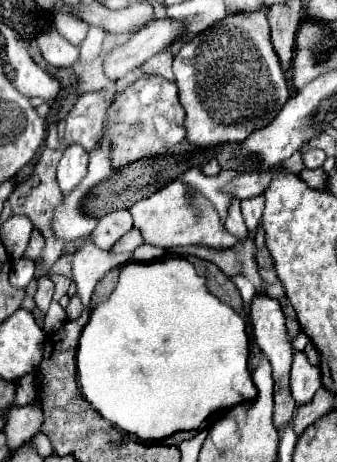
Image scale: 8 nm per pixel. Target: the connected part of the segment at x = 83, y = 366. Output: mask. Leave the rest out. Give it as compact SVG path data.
M164 257L158 261L150 263L140 263L140 261L130 261L122 265L120 279L114 287L114 291L108 295L106 301L102 301L92 313L90 321L86 323L80 345L78 345L78 355L76 355L76 365L78 365L78 383L84 399L90 403L94 413L98 413L104 421L108 421L110 427L120 429L124 433L136 435L142 441L160 441L164 437L170 437L172 433L178 431L196 431L200 429L210 415L222 409L232 409L236 405L242 405L246 401L254 401L258 395L258 389L254 387L252 373L248 371L246 365L246 323L244 319L226 303L222 303L216 295L212 295L206 289L206 281L196 275L196 269L192 263L188 263L184 257Z

